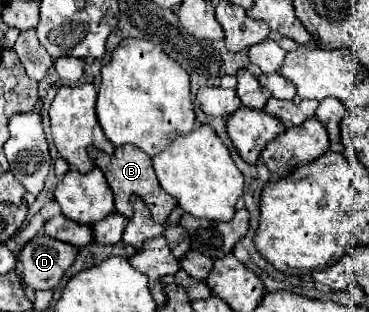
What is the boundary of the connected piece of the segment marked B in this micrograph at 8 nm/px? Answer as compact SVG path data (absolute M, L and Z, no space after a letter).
M124 145L124 147L116 147L116 151L114 151L112 157L110 157L110 155L104 155L100 149L94 149L94 147L90 147L88 153L90 153L94 165L102 169L102 173L104 173L104 177L106 177L106 181L108 181L112 193L114 193L116 211L118 211L122 217L126 217L126 219L132 217L130 197L132 197L132 195L138 195L138 197L142 197L142 201L148 205L148 209L150 209L150 213L152 213L152 217L154 217L156 223L164 223L164 221L168 219L170 211L176 207L176 199L172 199L172 197L160 187L160 183L158 183L158 179L156 179L156 173L154 173L154 167L152 167L152 159L150 159L144 151L140 151L138 147L132 147L132 145Z

